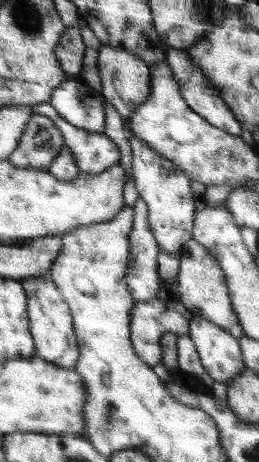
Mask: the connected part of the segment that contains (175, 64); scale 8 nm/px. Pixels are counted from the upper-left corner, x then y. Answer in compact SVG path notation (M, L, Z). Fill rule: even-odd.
M171 48L171 57L167 65L178 79L182 96L195 113L202 114L211 125L227 130L230 134L241 135L242 124L234 116L230 106L222 100L217 86L208 78L199 66L191 61L186 50Z

